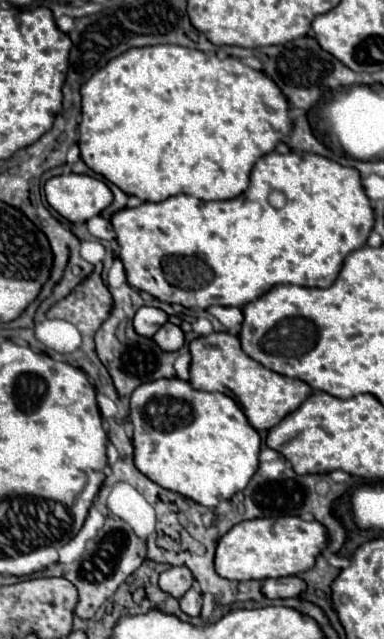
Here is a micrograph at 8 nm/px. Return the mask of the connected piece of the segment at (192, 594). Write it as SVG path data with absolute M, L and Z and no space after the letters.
M191 587L181 599L179 599L179 603L181 603L181 609L187 613L187 615L191 615L191 617L197 617L199 613L201 613L201 603L203 603L203 595L195 589L195 587Z

